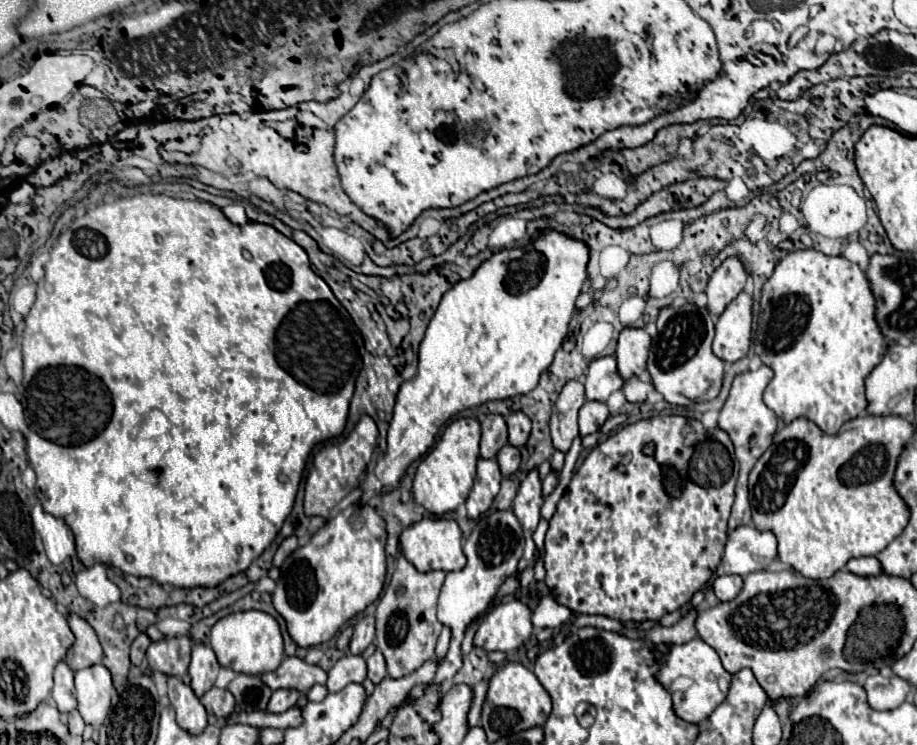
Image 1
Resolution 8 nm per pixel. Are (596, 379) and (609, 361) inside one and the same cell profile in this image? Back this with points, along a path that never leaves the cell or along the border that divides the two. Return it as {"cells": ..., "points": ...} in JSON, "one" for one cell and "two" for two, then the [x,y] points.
{"cells":"one","points":[[600,370]]}

